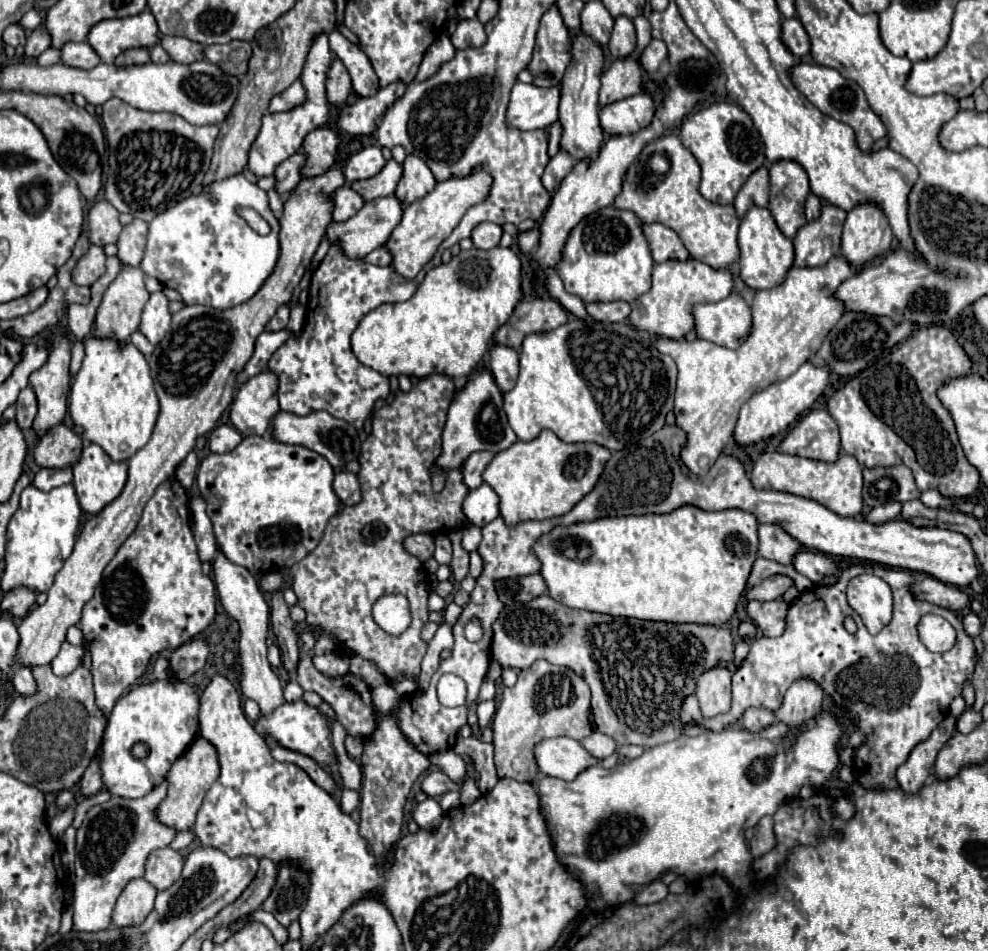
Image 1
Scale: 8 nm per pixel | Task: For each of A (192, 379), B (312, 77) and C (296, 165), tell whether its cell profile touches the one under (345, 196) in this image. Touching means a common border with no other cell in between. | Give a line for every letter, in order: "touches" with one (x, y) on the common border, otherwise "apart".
A: touches (331, 200)
B: apart
C: apart

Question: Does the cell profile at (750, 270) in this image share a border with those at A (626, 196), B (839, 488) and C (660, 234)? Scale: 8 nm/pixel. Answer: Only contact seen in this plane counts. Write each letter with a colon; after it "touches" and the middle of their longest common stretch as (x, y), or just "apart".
A: touches (737, 240)
B: apart
C: apart

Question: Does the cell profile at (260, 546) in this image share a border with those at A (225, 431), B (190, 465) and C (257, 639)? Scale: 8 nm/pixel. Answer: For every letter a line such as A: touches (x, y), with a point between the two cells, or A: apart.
A: touches (226, 451)
B: touches (196, 472)
C: touches (237, 563)

